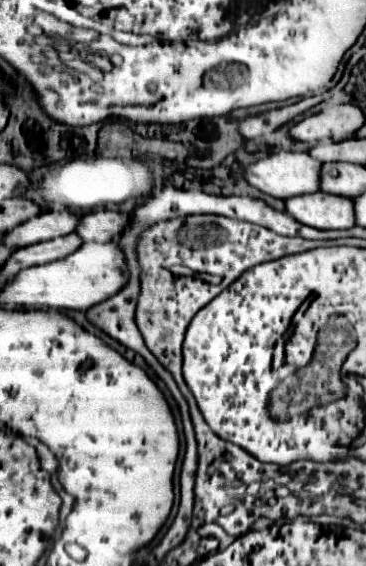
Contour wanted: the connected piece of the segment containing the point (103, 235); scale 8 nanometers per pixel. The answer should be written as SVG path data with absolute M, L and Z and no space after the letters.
M95 211L87 213L79 219L75 233L83 241L111 241L115 235L119 235L129 217L125 213L115 213L115 211Z

